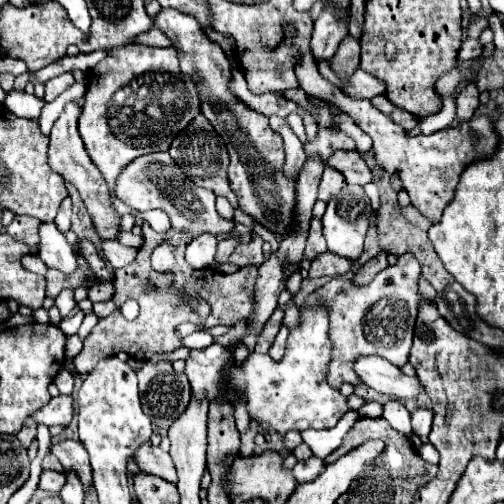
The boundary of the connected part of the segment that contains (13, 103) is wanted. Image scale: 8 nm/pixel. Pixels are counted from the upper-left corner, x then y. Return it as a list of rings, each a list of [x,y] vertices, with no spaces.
[[[12,90],[6,96],[6,106],[12,114],[26,118],[26,120],[38,120],[44,102],[40,98],[36,98],[34,94],[26,94],[26,92],[18,92]]]

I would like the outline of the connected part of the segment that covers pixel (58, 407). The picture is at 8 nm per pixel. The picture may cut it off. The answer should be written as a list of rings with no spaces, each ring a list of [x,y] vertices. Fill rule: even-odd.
[[[56,396],[44,408],[32,412],[32,416],[28,418],[34,420],[36,426],[68,426],[72,420],[72,412],[72,396]]]

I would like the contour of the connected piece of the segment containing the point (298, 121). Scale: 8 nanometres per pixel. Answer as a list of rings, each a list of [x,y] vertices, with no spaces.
[[[291,113],[289,116],[286,117],[286,121],[287,123],[289,123],[294,133],[297,134],[300,141],[302,143],[306,142],[307,136],[302,118],[296,113]]]

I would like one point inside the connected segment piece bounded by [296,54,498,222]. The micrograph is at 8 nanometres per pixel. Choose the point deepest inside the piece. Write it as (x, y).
(429, 166)

